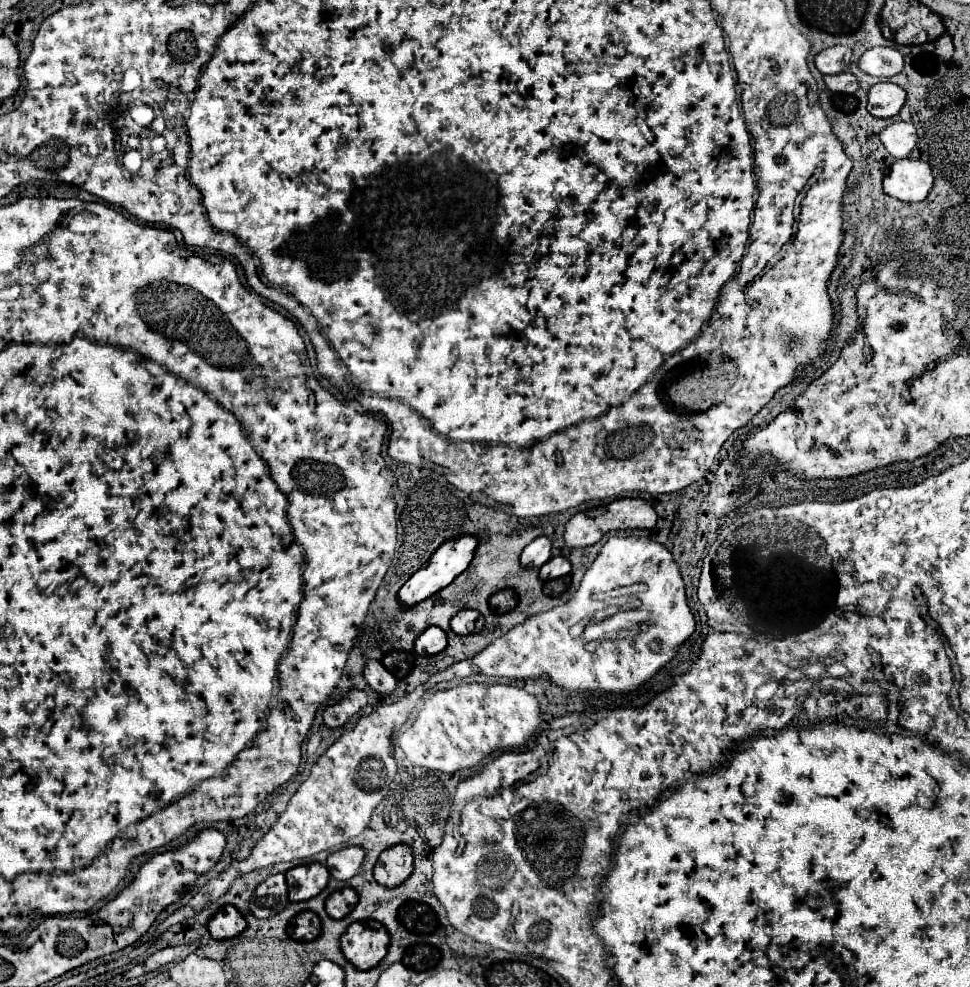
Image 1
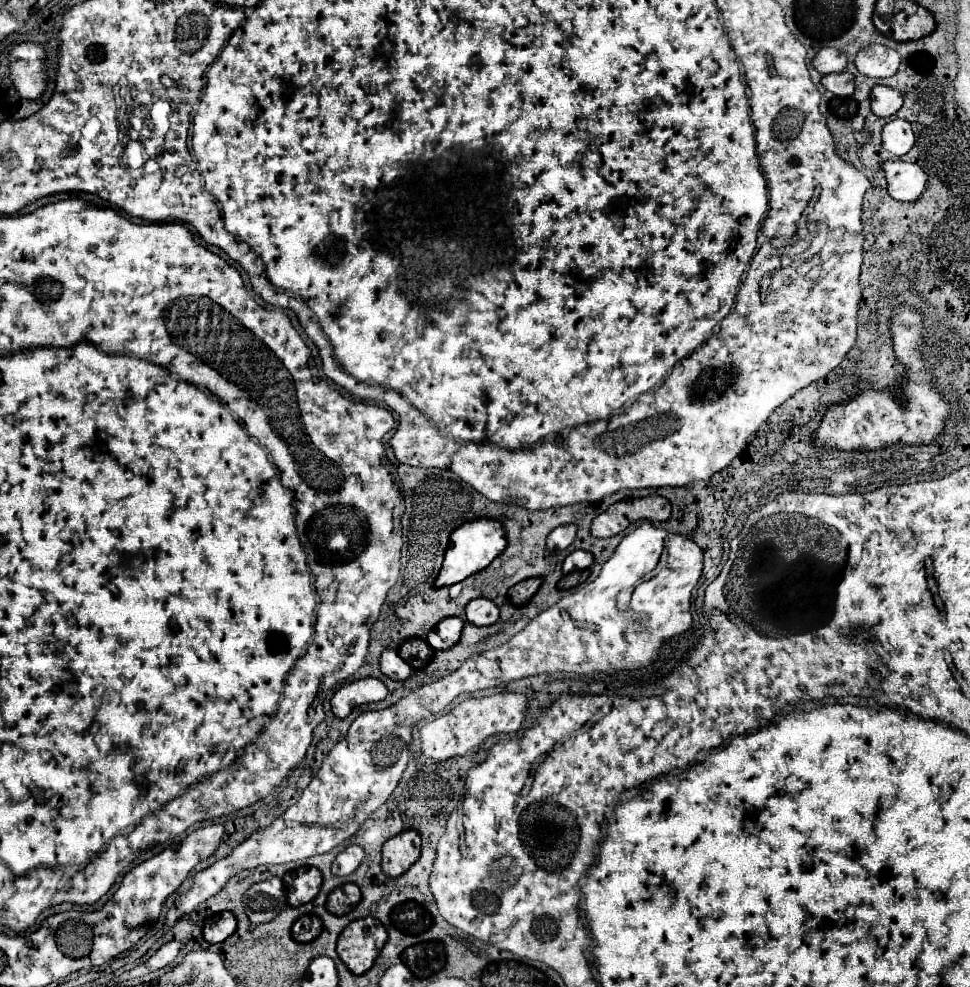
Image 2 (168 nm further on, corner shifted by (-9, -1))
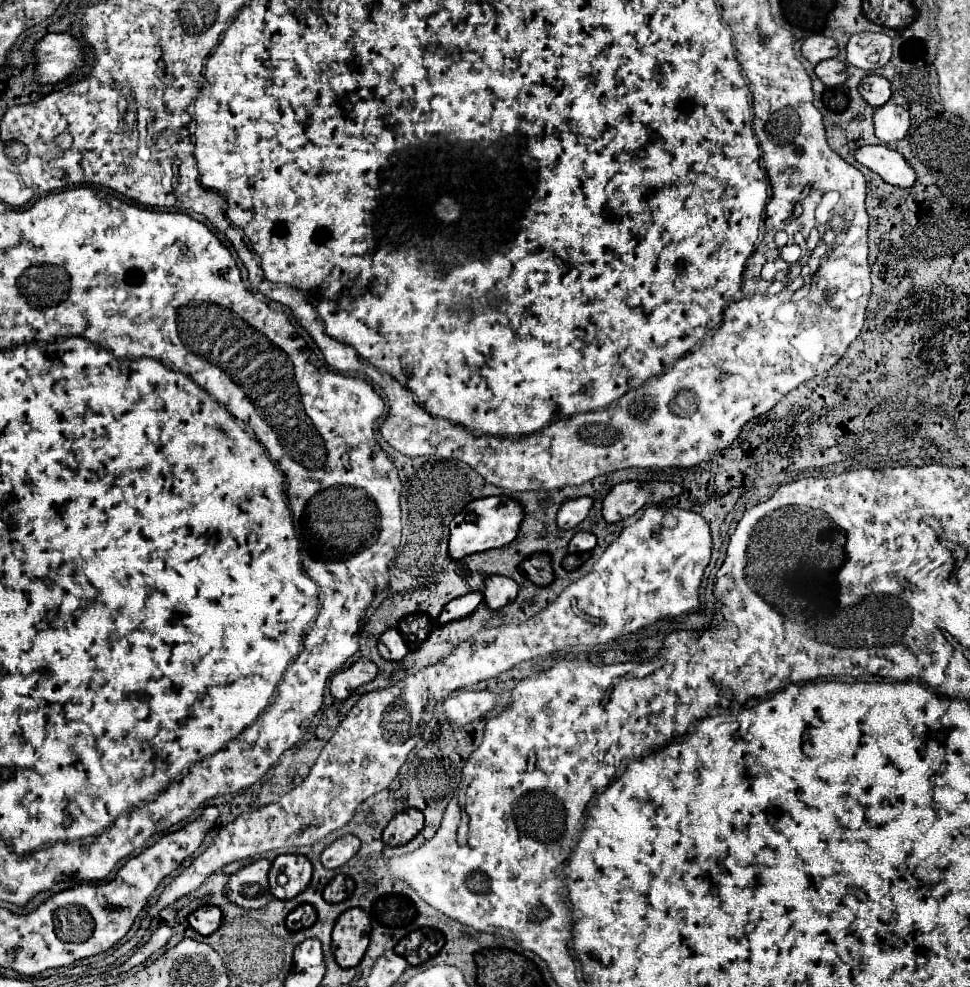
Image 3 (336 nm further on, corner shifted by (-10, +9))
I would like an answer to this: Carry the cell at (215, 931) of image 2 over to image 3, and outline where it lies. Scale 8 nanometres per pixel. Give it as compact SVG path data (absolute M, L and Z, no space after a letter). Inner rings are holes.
M201 906L199 910L191 912L187 920L189 920L193 930L197 930L203 936L209 936L221 926L223 914L221 914L221 910L217 906Z

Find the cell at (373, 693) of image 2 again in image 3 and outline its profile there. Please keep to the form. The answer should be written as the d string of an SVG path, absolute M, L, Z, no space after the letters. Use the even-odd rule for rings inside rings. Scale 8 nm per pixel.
M357 660L351 668L343 670L343 672L337 672L333 678L331 678L331 694L337 698L337 700L345 700L353 690L357 690L359 686L375 680L375 676L379 674L379 668L371 662L371 660Z

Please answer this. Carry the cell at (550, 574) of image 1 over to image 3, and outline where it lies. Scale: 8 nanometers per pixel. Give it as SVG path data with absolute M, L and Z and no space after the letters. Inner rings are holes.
M577 532L569 542L569 552L591 552L597 544L597 538L591 532Z

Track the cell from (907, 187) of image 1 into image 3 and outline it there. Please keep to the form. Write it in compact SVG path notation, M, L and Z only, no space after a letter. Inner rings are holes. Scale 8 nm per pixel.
M861 146L855 152L859 164L877 172L885 182L897 188L911 188L915 184L915 170L901 152L887 146Z

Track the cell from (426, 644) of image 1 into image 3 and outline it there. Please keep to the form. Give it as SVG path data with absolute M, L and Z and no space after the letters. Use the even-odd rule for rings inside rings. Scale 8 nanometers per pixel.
M471 592L471 594L465 594L465 596L459 596L459 598L451 600L443 608L443 612L439 614L437 624L445 626L447 622L455 622L455 620L461 620L461 618L467 618L467 614L471 614L481 604L481 600L483 600L481 592Z

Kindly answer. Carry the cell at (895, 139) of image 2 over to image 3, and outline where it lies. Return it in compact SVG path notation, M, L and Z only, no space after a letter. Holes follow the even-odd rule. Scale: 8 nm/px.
M891 102L877 108L873 120L875 120L875 136L887 144L903 140L911 126L907 108L891 104Z

